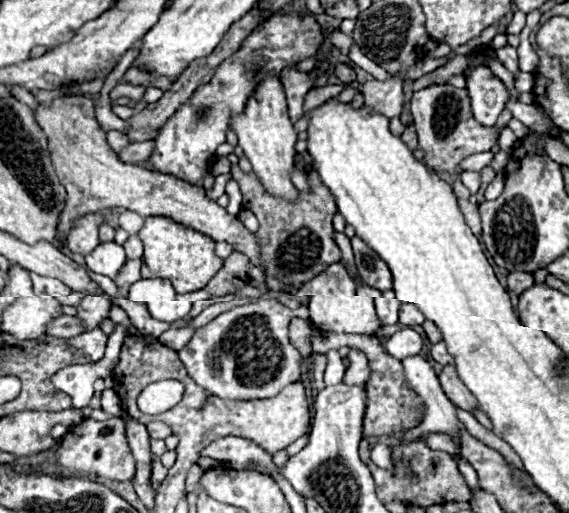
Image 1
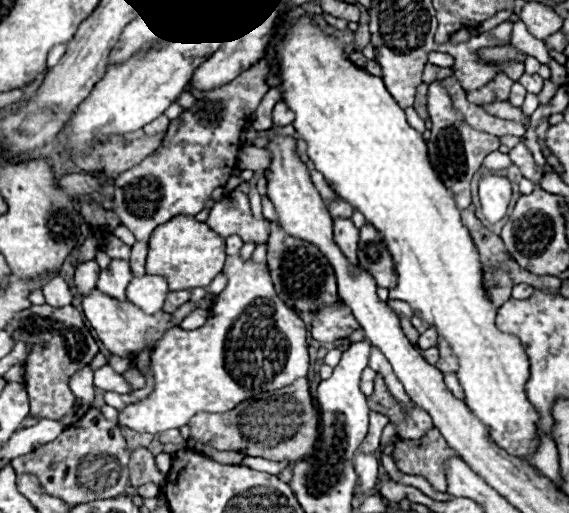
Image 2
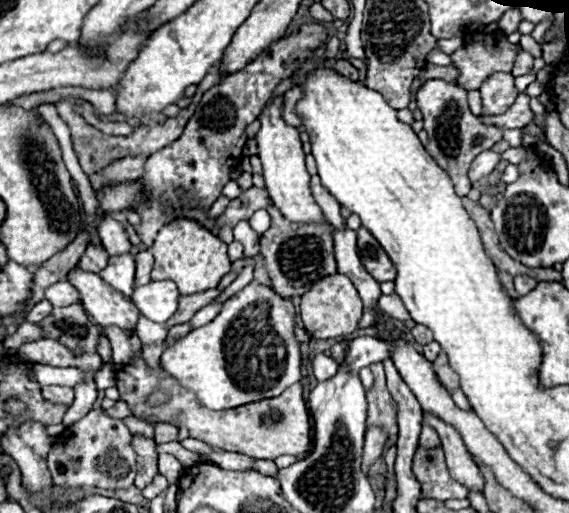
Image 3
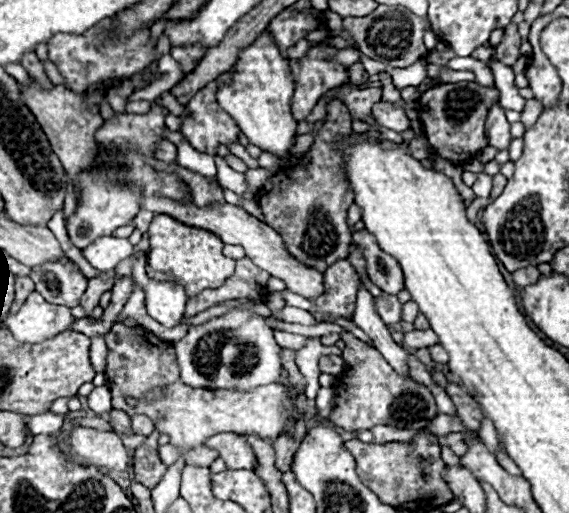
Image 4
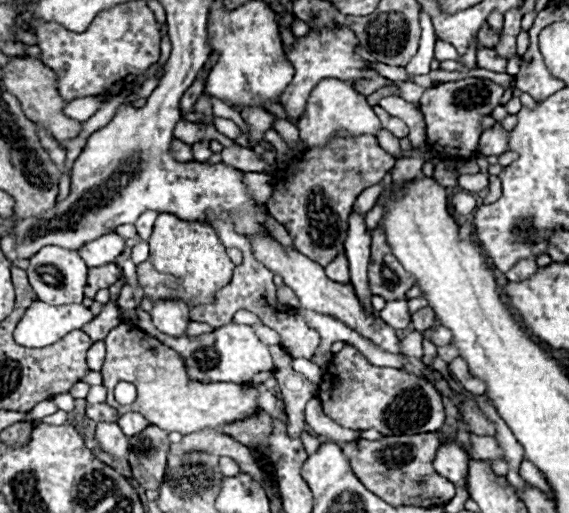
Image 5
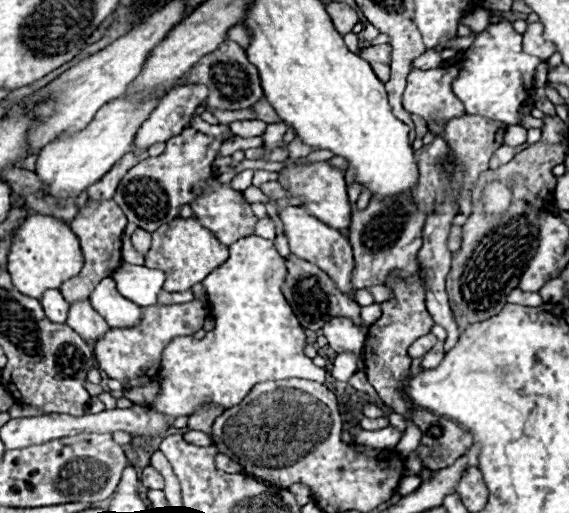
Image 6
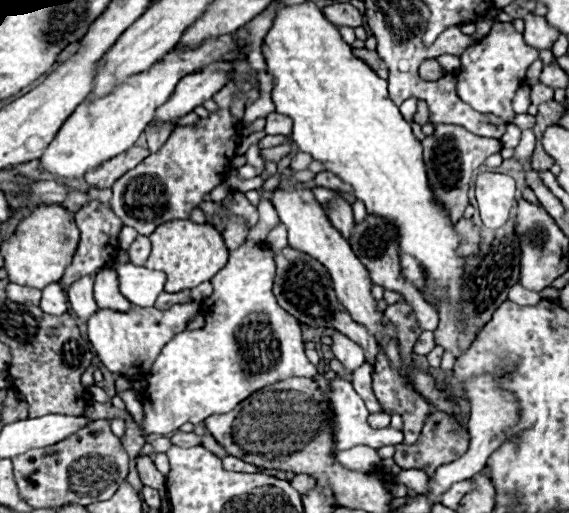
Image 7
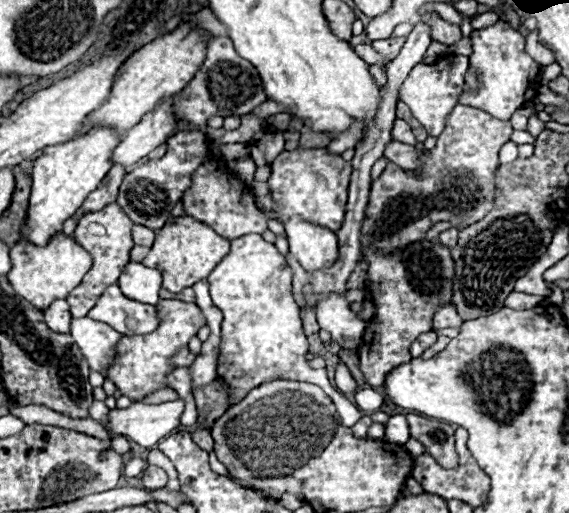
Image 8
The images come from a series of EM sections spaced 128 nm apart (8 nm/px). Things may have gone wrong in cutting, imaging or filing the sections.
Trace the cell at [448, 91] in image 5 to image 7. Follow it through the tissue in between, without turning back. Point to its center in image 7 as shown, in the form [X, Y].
[451, 155]

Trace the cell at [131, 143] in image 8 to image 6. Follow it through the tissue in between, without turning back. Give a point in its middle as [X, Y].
[173, 114]

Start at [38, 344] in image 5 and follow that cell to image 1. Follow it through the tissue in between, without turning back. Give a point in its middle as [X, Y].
[26, 319]

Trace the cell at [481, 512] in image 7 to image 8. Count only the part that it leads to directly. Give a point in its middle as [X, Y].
[468, 483]

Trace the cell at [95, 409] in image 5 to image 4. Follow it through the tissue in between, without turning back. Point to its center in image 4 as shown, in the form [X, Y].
[120, 423]

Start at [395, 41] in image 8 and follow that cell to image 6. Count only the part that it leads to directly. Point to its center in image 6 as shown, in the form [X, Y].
[380, 56]

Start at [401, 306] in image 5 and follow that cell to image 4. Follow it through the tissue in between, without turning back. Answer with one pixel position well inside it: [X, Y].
[389, 308]

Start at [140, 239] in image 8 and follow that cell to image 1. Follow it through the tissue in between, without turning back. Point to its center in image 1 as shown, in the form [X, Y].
[127, 277]

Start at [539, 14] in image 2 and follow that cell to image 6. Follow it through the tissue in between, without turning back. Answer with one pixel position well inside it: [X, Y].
[533, 41]

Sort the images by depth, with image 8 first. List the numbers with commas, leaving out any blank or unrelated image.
8, 6, 7, 2, 3, 1, 4, 5

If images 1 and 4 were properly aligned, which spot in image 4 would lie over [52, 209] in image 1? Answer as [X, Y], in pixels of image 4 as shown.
[61, 209]

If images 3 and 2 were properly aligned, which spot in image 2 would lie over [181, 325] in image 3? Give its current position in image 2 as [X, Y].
[179, 322]

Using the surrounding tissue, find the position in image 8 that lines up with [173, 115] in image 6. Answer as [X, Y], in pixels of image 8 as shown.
[173, 115]

